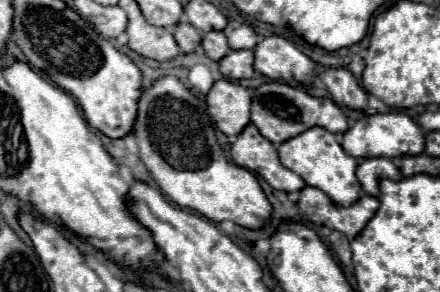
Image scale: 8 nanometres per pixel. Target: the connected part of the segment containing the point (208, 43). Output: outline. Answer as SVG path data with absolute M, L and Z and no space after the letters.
M206 32L202 38L202 48L204 48L204 54L212 60L220 60L230 50L224 32Z

